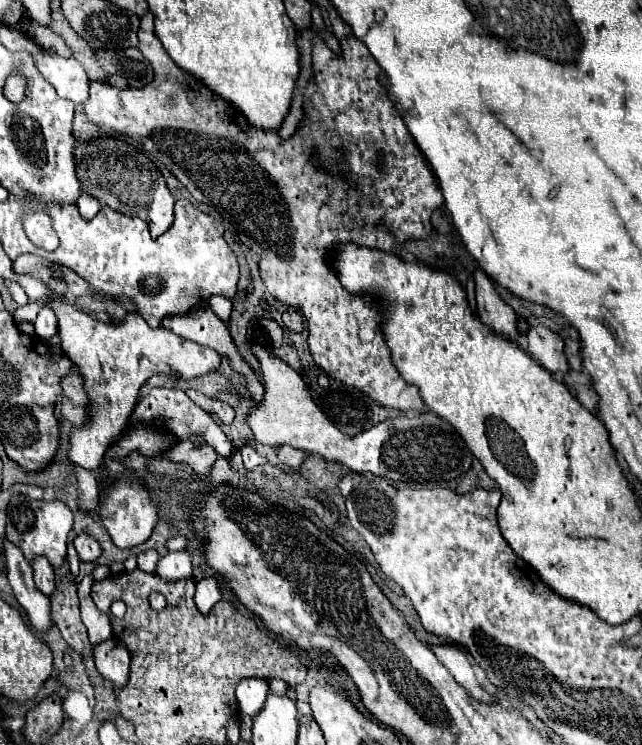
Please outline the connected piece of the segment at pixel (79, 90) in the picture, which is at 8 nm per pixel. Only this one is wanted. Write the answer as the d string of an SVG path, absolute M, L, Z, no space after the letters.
M42 49L40 53L34 53L34 63L62 99L68 99L76 105L86 103L90 79L74 57L64 59L52 49Z

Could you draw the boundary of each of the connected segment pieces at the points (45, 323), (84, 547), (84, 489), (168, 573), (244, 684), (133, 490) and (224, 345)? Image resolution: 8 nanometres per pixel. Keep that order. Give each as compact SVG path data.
M48 307L40 309L40 313L34 321L34 329L40 339L50 339L56 335L56 317L52 315L52 311L48 311Z
M88 533L76 535L74 547L76 547L76 551L78 551L80 561L84 561L84 563L92 563L92 561L96 561L96 559L102 555L100 543L98 543L92 535L88 535Z
M76 465L78 475L78 489L80 489L80 509L94 511L99 504L99 491L96 473L86 471Z
M186 551L164 555L158 561L154 575L158 575L164 583L176 583L176 581L182 581L182 579L190 579L192 577L190 555Z
M256 677L242 679L236 687L236 699L238 699L240 713L248 715L248 717L258 715L260 707L264 707L268 689L270 687L268 687L266 679L256 679Z
M130 475L130 479L132 481L118 479L116 487L112 491L106 491L106 497L102 499L102 503L98 507L102 523L118 549L134 549L140 543L148 541L148 537L152 535L152 529L158 521L158 509L152 503L148 491L136 481L134 475Z
M208 305L198 307L196 311L192 311L194 315L188 315L188 319L162 319L160 327L176 331L176 335L196 341L200 345L208 345L212 349L216 349L220 355L228 355L232 367L242 373L248 381L248 389L252 393L252 397L256 401L264 399L264 385L260 383L260 379L252 373L252 369L248 367L248 363L244 361L244 357L238 353L236 345L232 343L228 325L224 321L220 321L212 309Z

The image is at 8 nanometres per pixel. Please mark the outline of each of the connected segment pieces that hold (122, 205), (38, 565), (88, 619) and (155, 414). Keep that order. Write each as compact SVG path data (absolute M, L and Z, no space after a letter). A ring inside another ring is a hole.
M98 137L88 141L76 141L74 145L76 177L82 185L82 193L92 195L100 205L120 211L122 215L140 217L150 225L154 235L164 233L174 221L174 197L164 181L160 169L134 145L114 139Z
M34 559L32 561L32 569L34 569L34 583L38 587L38 591L46 597L52 597L52 593L56 591L56 575L54 569L50 567L50 563L46 559Z
M91 575L85 576L78 583L78 597L80 597L82 621L88 629L88 639L92 645L98 645L112 637L112 629L110 629L110 617L97 609L90 596L93 583L94 579Z
M152 389L148 397L144 397L136 409L130 415L130 423L160 423L168 433L178 435L182 439L200 439L204 445L212 445L220 457L230 457L232 455L232 441L224 435L220 425L212 419L210 413L200 409L184 391L178 389Z

